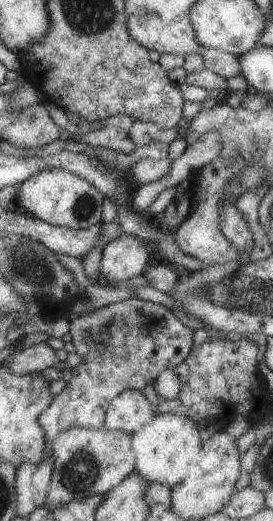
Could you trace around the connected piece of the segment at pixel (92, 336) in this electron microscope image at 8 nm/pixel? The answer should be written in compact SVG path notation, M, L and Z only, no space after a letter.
M135 298L73 318L70 333L83 364L72 369L73 378L38 418L47 444L44 459L52 456L51 445L63 430L101 428L108 405L123 390L143 390L157 379L161 370L183 364L195 344L194 331L168 308Z

